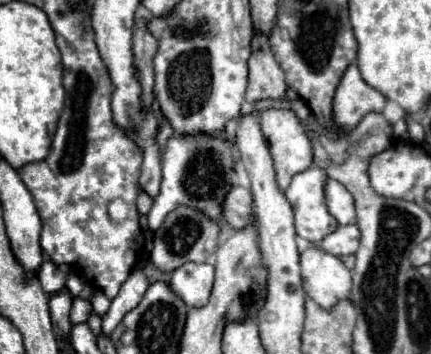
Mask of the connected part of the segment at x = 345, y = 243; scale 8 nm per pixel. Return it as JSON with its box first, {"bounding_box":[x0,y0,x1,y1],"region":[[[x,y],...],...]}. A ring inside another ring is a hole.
{"bounding_box":[316,224,360,256],"region":[[[348,224],[348,226],[340,226],[338,230],[334,230],[332,234],[328,234],[322,242],[316,244],[320,250],[334,254],[334,256],[350,256],[358,250],[360,246],[360,234],[358,234],[358,226]]]}

